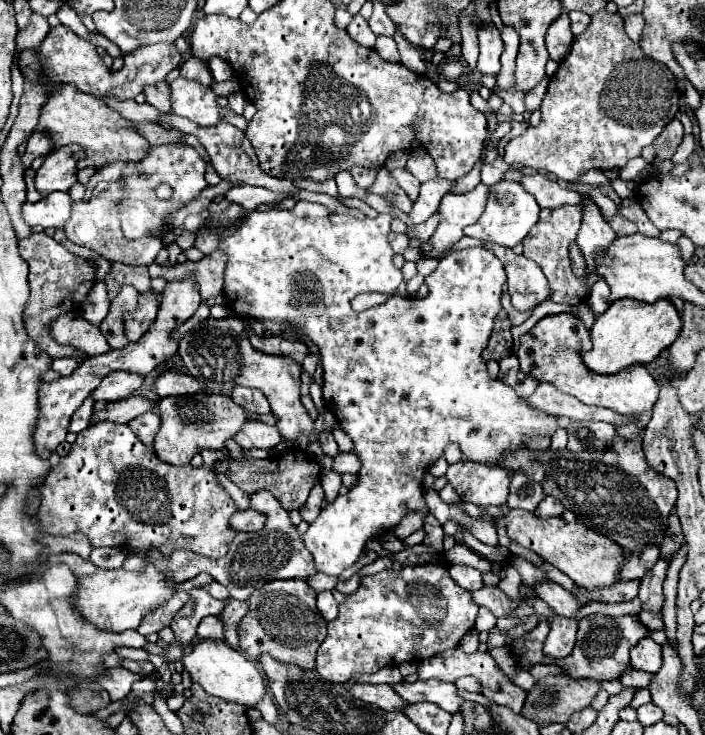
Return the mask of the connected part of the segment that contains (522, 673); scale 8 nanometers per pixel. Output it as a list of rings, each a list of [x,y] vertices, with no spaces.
[[[517,669],[515,677],[513,677],[513,683],[515,683],[515,685],[519,685],[521,689],[529,691],[529,689],[531,689],[531,685],[535,685],[535,679],[529,675],[529,671],[525,671],[525,669]]]

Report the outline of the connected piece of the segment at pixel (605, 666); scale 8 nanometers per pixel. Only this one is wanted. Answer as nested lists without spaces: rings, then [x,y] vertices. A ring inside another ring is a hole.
[[[591,615],[579,619],[577,645],[573,653],[559,661],[559,665],[569,671],[573,677],[597,677],[597,679],[617,679],[629,665],[629,649],[637,645],[639,639],[647,635],[647,627],[631,615],[623,617],[605,617]]]

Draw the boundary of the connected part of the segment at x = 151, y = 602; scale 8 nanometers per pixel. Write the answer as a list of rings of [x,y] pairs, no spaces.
[[[57,555],[51,557],[51,563],[67,563],[73,573],[79,577],[79,591],[75,595],[75,607],[81,611],[81,615],[95,623],[103,631],[121,633],[127,629],[137,629],[139,623],[147,613],[161,607],[165,601],[171,599],[175,593],[177,583],[159,569],[155,569],[153,559],[145,559],[145,565],[141,571],[127,571],[127,569],[101,569],[93,565],[91,561],[81,559],[79,555]]]

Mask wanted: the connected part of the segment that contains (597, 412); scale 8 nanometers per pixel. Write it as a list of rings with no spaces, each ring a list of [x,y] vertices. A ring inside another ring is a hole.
[[[541,381],[537,385],[535,393],[529,397],[529,403],[537,405],[537,409],[545,413],[553,413],[557,417],[569,417],[573,421],[609,421],[615,427],[629,423],[629,417],[621,417],[611,409],[583,405],[581,401],[577,401],[577,397],[559,391],[553,383],[547,381]]]

